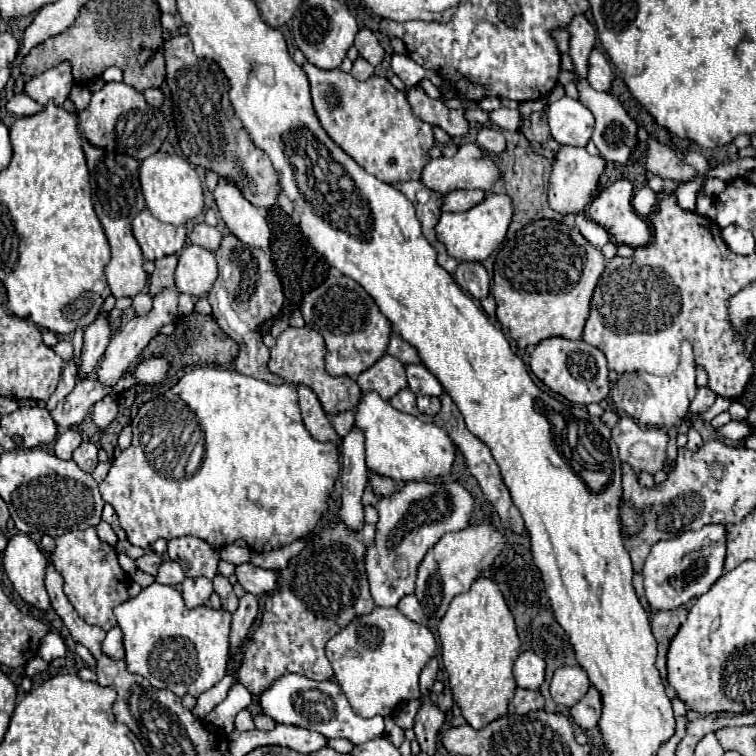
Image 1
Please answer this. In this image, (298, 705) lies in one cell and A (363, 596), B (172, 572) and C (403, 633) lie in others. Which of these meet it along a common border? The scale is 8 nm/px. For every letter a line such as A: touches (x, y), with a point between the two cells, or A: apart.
A: touches (293, 672)
B: apart
C: touches (350, 703)

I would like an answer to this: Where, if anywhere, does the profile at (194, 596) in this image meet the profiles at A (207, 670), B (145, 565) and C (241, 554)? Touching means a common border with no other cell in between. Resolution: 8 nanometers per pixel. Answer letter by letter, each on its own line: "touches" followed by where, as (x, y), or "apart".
A: touches (190, 607)
B: apart
C: apart

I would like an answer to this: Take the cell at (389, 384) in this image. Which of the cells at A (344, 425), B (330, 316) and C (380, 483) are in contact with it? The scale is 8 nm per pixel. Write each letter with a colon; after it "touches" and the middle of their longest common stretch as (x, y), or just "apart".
A: apart
B: touches (370, 366)
C: apart

